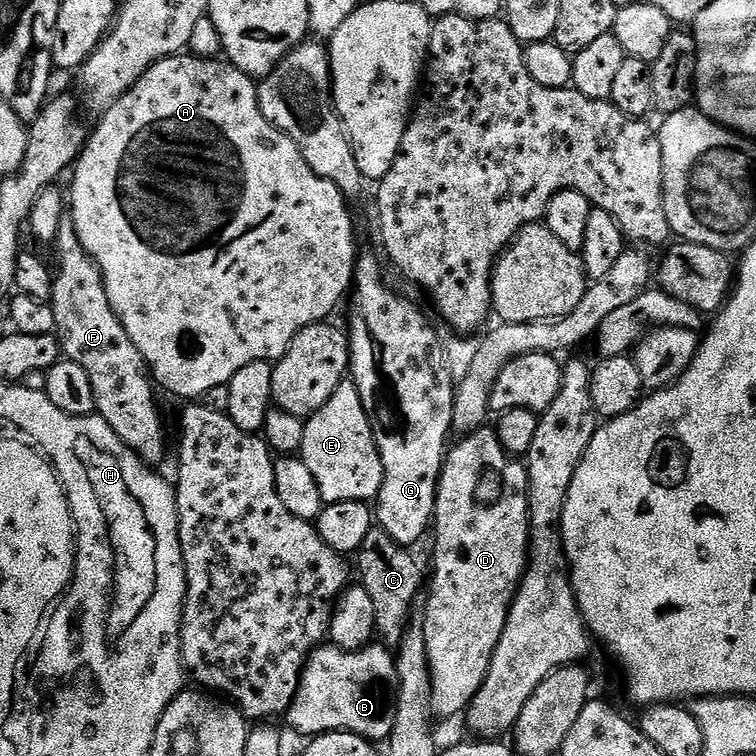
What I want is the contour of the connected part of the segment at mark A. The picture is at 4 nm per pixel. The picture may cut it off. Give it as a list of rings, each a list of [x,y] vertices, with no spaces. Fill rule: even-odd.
[[[191,54],[167,56],[166,59],[159,60],[157,64],[150,66],[150,70],[146,70],[146,74],[142,74],[140,81],[122,99],[114,102],[114,106],[110,106],[108,111],[99,117],[99,120],[100,125],[96,129],[94,127],[91,129],[84,149],[80,151],[80,155],[74,165],[74,171],[71,173],[71,176],[73,176],[72,213],[70,213],[70,219],[74,230],[78,234],[78,242],[90,254],[92,261],[100,267],[100,273],[106,286],[106,298],[110,298],[110,306],[114,310],[114,314],[118,314],[118,318],[122,322],[126,334],[130,334],[130,342],[134,342],[134,346],[138,346],[138,350],[142,354],[145,364],[148,366],[153,381],[161,389],[164,387],[166,391],[173,392],[176,396],[203,398],[210,390],[227,386],[234,378],[234,374],[238,374],[238,370],[242,370],[242,366],[250,366],[250,362],[262,362],[263,360],[275,362],[280,360],[286,354],[290,342],[300,331],[310,327],[311,324],[319,324],[327,321],[331,317],[328,315],[339,306],[340,299],[347,292],[349,295],[350,289],[354,284],[356,257],[358,255],[358,247],[356,248],[356,228],[352,225],[351,214],[348,213],[348,208],[350,208],[349,201],[344,199],[342,190],[338,190],[338,186],[334,186],[334,182],[330,182],[326,178],[318,178],[318,174],[314,174],[314,170],[310,170],[306,158],[302,158],[302,154],[295,142],[286,134],[279,132],[265,118],[260,109],[258,84],[253,77],[248,76],[242,70],[238,70],[224,58],[205,58]]]

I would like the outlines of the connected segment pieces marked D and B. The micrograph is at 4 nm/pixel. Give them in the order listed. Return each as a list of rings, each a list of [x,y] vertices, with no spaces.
[[[491,427],[477,428],[457,440],[460,441],[447,449],[444,468],[436,484],[432,593],[422,613],[428,668],[432,671],[432,710],[437,717],[456,716],[459,712],[461,715],[484,685],[512,599],[528,567],[527,467],[504,449]]]
[[[373,642],[357,652],[321,646],[313,650],[304,664],[298,694],[294,694],[286,721],[304,738],[320,736],[324,732],[353,732],[373,742],[384,742],[392,734],[397,687],[396,658],[383,643]]]

